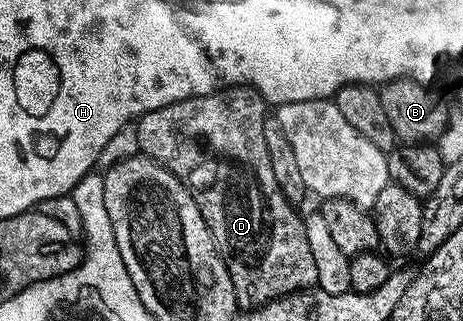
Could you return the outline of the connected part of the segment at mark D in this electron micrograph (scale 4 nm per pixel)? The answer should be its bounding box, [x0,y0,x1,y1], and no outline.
[137,85,317,303]

